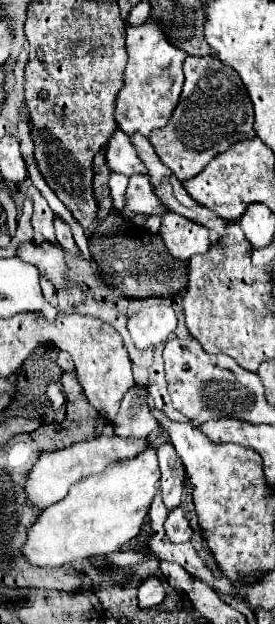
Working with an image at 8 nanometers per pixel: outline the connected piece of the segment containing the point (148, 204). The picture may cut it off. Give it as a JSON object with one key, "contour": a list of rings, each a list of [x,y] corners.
{"contour":[[[135,173],[129,177],[127,207],[123,209],[123,215],[127,219],[131,219],[137,213],[159,215],[159,217],[163,217],[167,213],[165,205],[155,195],[155,189],[151,185],[151,177],[147,173]]]}

